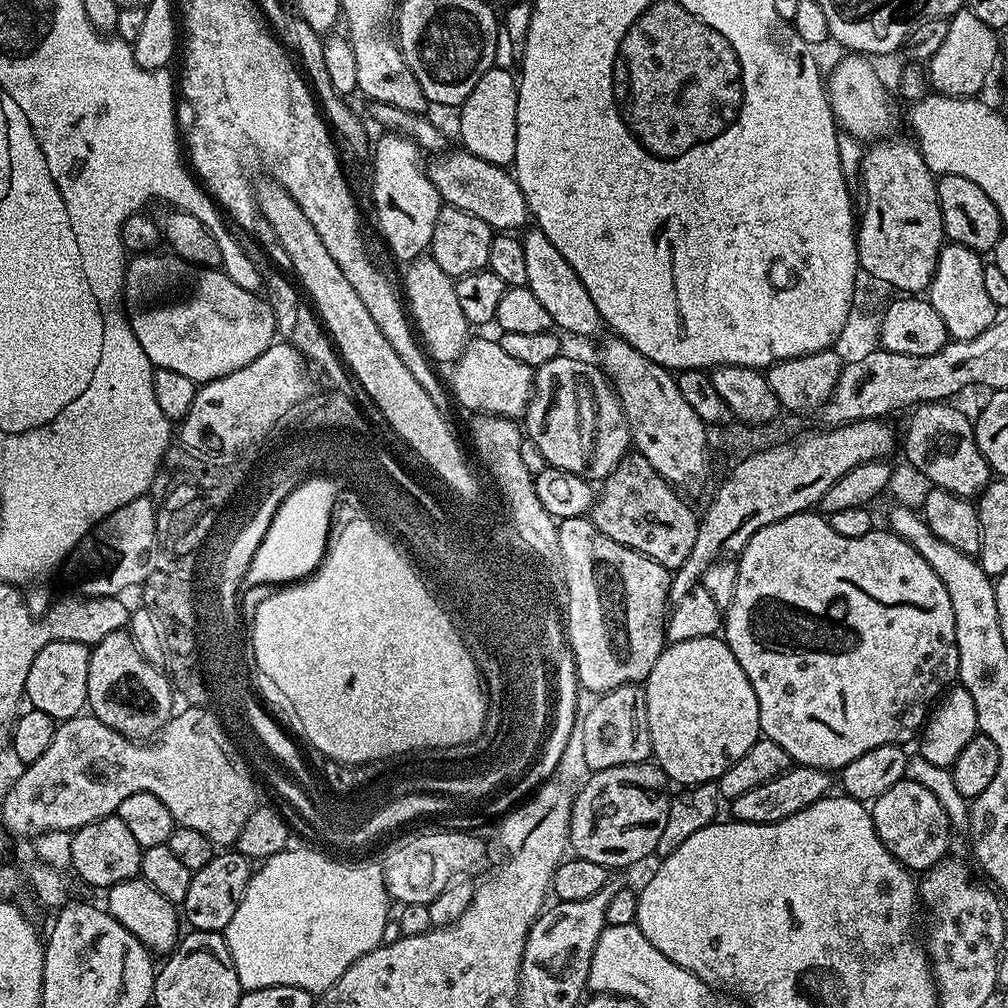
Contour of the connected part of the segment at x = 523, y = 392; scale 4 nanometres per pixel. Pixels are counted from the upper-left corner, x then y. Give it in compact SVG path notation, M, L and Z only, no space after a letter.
M492 338L492 340L476 340L473 339L469 343L468 347L465 348L460 359L456 361L454 367L451 369L452 372L452 388L450 384L450 392L456 395L456 400L464 408L469 408L469 413L476 414L480 413L485 416L507 416L509 418L520 418L523 417L525 410L528 408L528 403L532 400L532 381L534 379L534 370L530 366L526 366L522 362L517 362L515 358L510 358L510 354L506 354L506 350L502 350L499 339Z

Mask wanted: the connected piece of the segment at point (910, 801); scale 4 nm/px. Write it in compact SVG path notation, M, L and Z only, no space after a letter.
M907 778L900 780L886 794L882 794L877 800L871 801L870 811L874 830L878 838L894 854L898 863L916 874L923 874L932 868L937 862L949 855L948 843L952 840L954 829L949 821L946 810L918 782Z

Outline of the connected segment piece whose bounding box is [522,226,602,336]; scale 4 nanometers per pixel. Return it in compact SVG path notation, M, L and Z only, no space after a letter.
M532 226L523 233L522 250L526 253L526 286L538 297L538 302L542 302L553 325L561 333L573 332L576 336L592 336L602 328L598 306L594 306L594 298L590 298L586 286L582 286L582 278L574 274L574 266L570 266L570 262L566 262L566 258L558 254L554 242L550 242L550 238L546 238L540 228Z

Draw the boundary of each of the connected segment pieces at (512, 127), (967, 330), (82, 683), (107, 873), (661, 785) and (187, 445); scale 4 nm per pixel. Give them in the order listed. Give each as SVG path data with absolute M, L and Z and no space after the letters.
M493 66L478 78L474 90L459 105L460 140L463 151L491 164L508 166L516 159L518 126L518 80L509 70Z
M945 243L938 254L934 278L930 282L926 299L938 310L952 340L973 340L998 319L998 309L990 302L990 293L984 281L986 260L981 253L961 244Z
M51 640L49 644L44 644L42 650L38 650L38 658L34 658L30 666L30 674L26 674L24 694L27 703L42 710L42 714L50 714L50 718L57 722L81 715L88 702L89 655L87 644L69 640Z
M113 814L90 822L86 826L75 829L71 833L71 838L71 871L76 871L90 887L107 890L113 888L118 882L134 880L140 876L142 849L120 816Z
M655 763L627 764L614 766L601 772L592 772L589 780L575 793L570 816L570 834L568 843L571 851L579 859L586 862L598 862L598 866L606 866L609 870L628 868L639 860L644 860L655 853L658 842L662 838L662 830L666 827L666 814L670 799L670 781L664 771Z
M274 342L272 345L263 352L258 358L254 358L254 362L250 362L246 366L242 366L242 370L234 370L234 374L226 374L222 378L217 380L210 380L207 384L201 384L196 389L196 397L194 398L194 406L190 406L190 414L186 414L184 420L179 421L178 424L178 440L185 449L193 452L239 452L247 449L248 444L252 444L255 440L260 440L284 415L287 414L291 408L296 408L304 399L308 396L308 376L304 373L304 368L300 365L302 363L302 355L296 345L292 342L286 342L286 344L280 344L281 342Z

